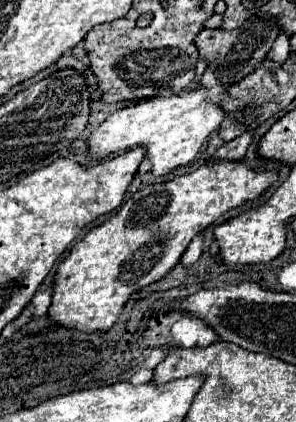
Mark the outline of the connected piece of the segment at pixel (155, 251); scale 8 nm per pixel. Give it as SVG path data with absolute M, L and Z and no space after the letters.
M217 159L189 175L135 191L115 215L93 227L59 263L49 307L51 321L79 331L107 331L117 321L129 295L165 277L197 233L225 211L257 199L277 177L277 171L251 169L245 161Z

